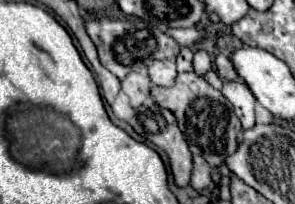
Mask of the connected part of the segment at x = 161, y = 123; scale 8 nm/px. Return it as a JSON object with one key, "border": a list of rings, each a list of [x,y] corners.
{"border":[[[148,100],[140,108],[136,108],[136,114],[128,124],[134,128],[136,134],[140,134],[142,138],[166,152],[174,184],[188,186],[192,172],[192,154],[182,132],[178,130],[174,114]]]}

